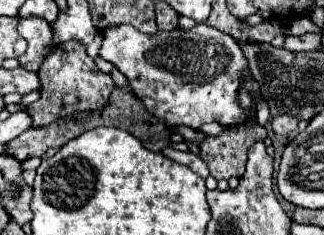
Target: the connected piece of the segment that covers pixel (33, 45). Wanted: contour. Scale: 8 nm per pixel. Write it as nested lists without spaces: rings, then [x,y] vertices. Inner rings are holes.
[[[39,17],[19,19],[19,33],[29,43],[27,51],[19,57],[19,63],[27,71],[39,71],[47,53],[53,51],[53,31],[51,25]]]

